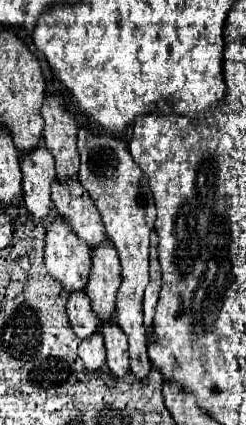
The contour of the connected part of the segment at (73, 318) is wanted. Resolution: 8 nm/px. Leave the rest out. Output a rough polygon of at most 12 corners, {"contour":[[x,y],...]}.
{"contour":[[85,290],[71,292],[67,314],[81,340],[97,332]]}

